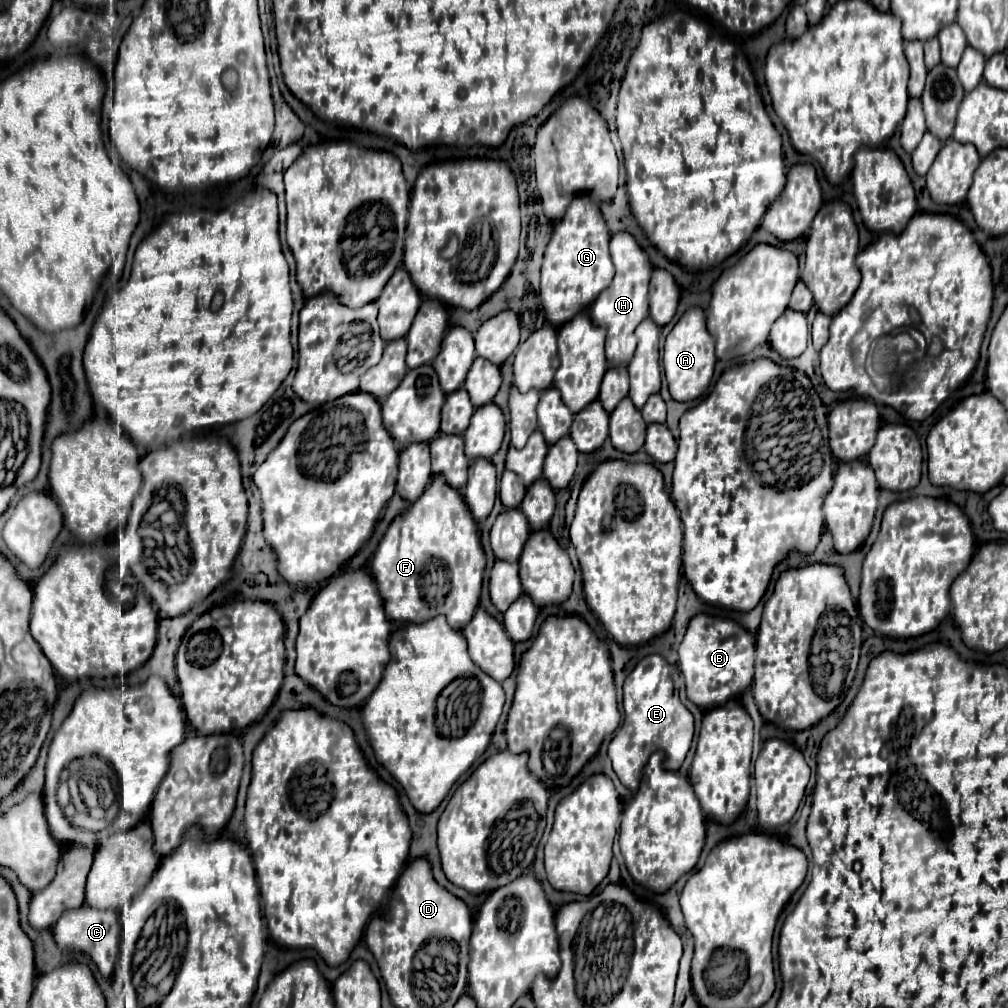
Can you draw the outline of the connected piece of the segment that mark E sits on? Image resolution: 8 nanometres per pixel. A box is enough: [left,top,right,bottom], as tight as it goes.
[608,655,694,791]

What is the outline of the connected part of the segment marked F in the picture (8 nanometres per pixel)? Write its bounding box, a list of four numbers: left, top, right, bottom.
[372,475,486,631]

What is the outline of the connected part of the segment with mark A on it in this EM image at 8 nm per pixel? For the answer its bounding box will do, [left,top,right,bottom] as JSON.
[662,309,716,403]

